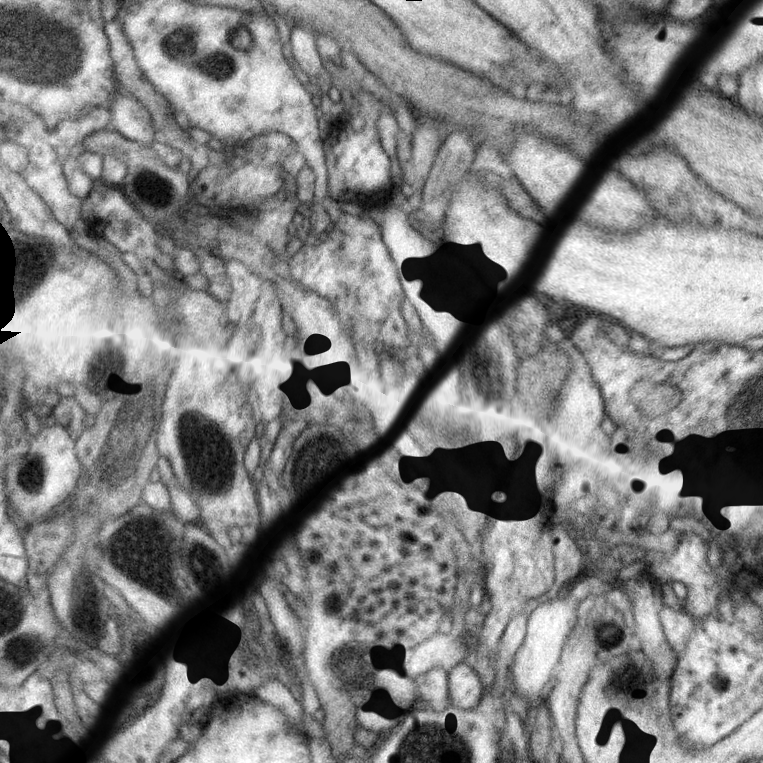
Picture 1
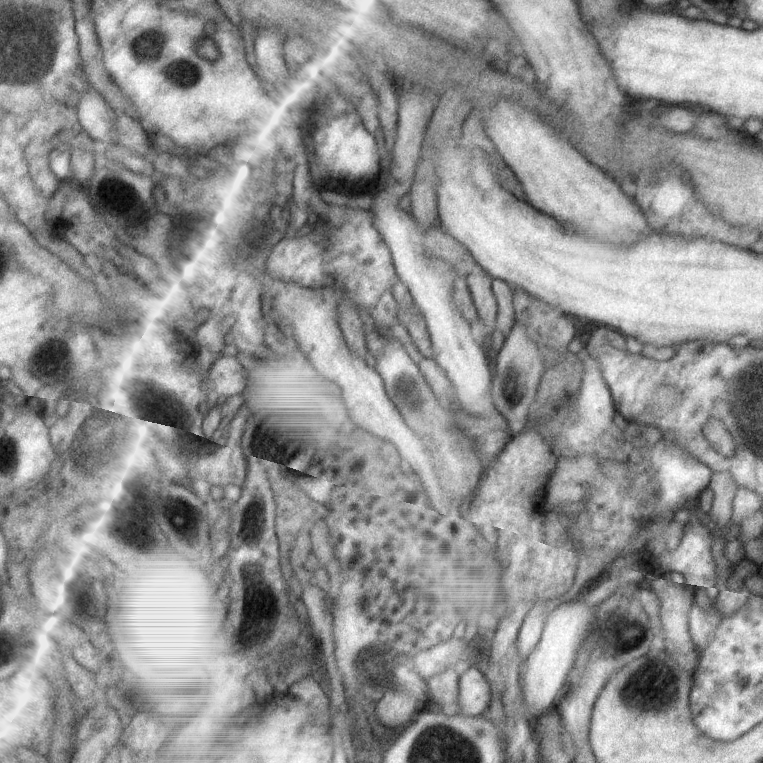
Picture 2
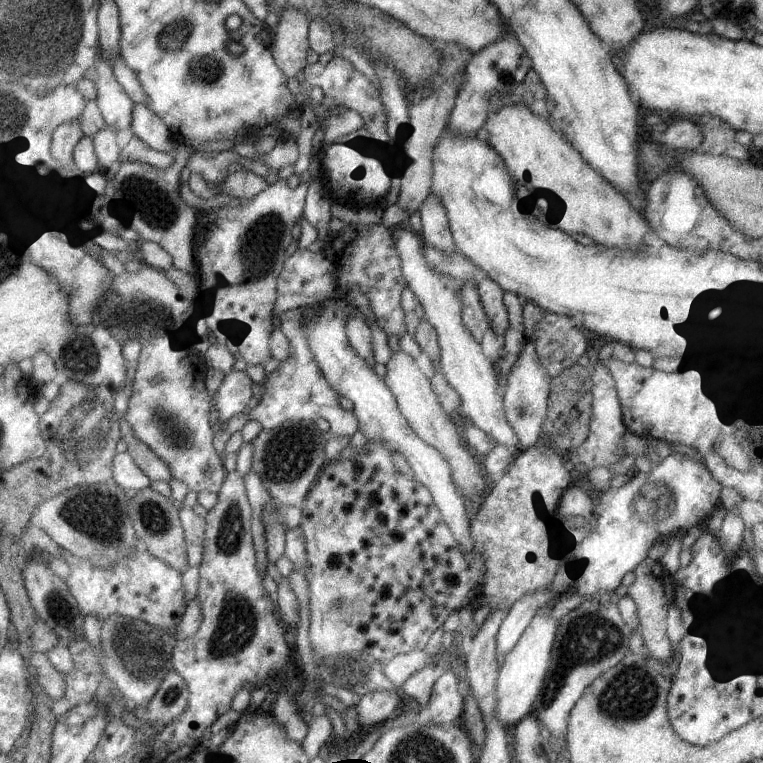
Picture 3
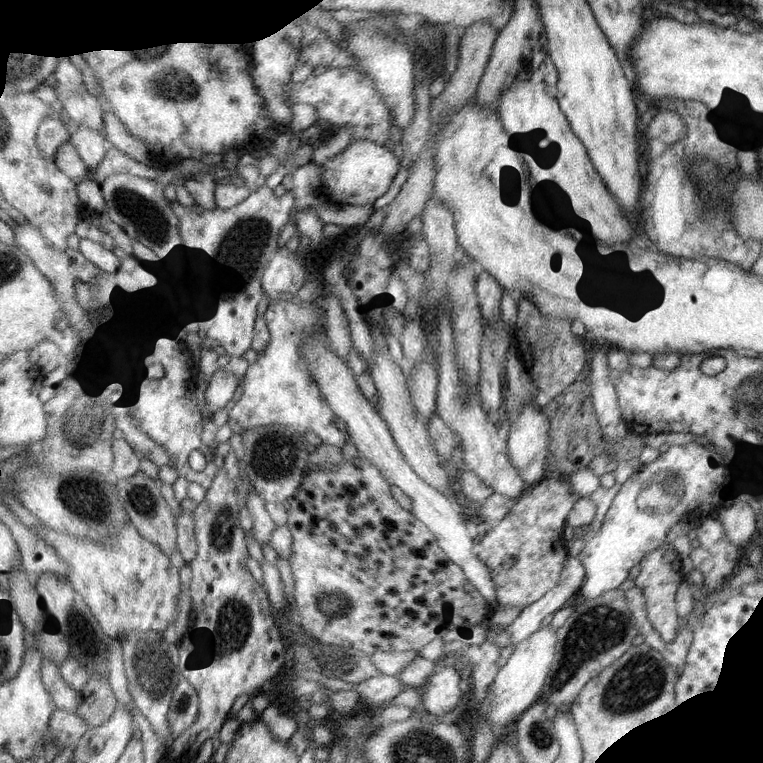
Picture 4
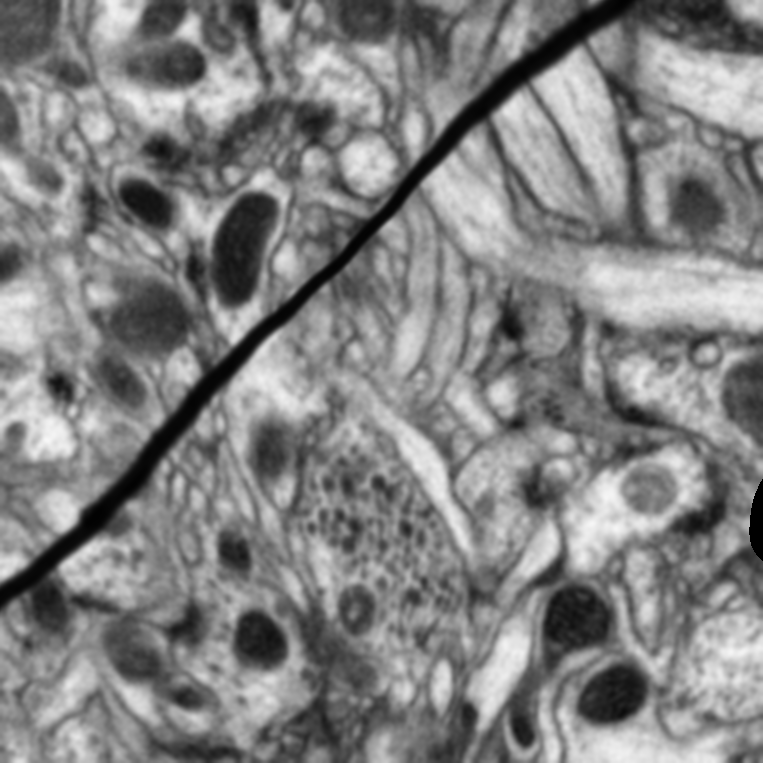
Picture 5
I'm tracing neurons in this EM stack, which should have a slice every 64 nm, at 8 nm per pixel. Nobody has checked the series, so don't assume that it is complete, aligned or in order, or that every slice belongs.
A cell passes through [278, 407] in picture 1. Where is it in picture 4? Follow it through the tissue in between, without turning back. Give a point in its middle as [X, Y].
[225, 385]

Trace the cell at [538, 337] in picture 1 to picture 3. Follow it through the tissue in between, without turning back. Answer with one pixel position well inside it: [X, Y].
[558, 345]

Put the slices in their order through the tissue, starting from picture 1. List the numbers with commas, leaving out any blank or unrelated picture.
1, 2, 3, 4, 5

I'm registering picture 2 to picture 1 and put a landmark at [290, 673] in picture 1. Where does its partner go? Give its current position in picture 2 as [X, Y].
[321, 669]

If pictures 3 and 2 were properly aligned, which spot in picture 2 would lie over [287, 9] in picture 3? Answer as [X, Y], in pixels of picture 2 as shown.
[264, 15]

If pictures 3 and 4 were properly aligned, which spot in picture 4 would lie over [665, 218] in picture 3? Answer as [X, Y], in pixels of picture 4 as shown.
[656, 221]

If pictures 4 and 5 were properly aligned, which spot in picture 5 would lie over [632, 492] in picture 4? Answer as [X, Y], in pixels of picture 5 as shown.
[618, 476]

